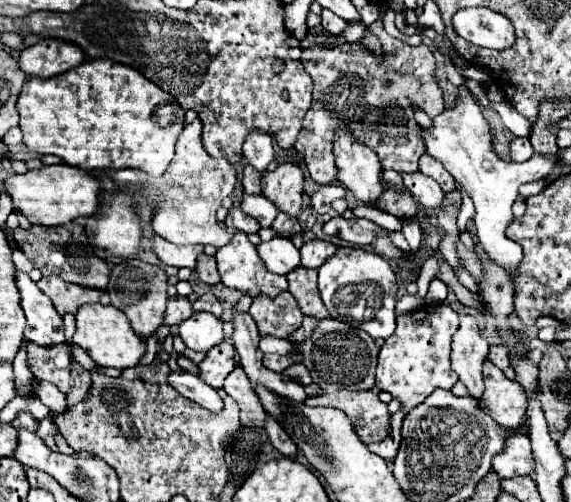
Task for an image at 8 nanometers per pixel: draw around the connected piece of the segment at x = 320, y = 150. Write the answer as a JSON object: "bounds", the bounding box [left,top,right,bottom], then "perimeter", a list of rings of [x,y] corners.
{"bounds":[294,42,444,182],"perimeter":[[[360,42],[338,46],[314,44],[302,50],[300,60],[314,80],[314,92],[312,108],[304,116],[304,126],[294,150],[304,156],[306,170],[314,182],[336,182],[332,142],[340,126],[352,132],[360,144],[370,146],[378,154],[384,170],[390,168],[398,174],[412,174],[418,170],[424,142],[420,142],[422,126],[414,118],[414,108],[422,108],[428,116],[436,116],[444,110],[444,94],[434,74],[436,58],[426,44],[416,48],[406,46],[406,52],[402,54],[384,52],[382,58],[364,50]]]}

